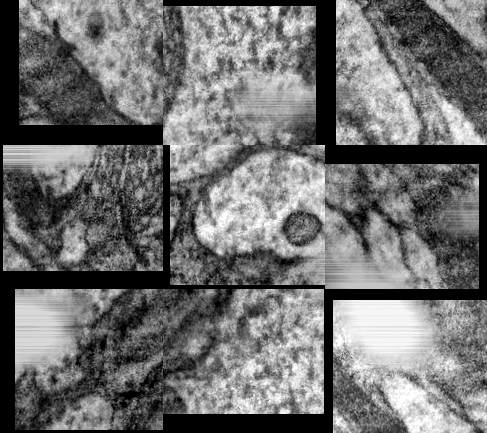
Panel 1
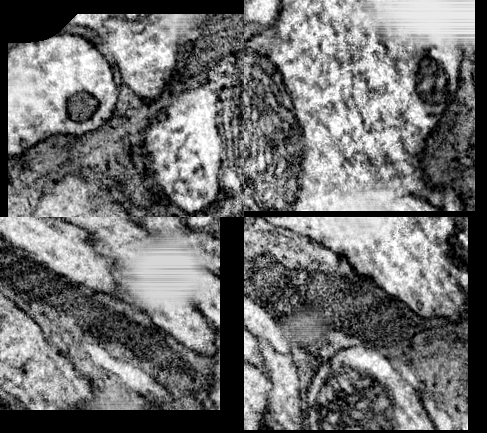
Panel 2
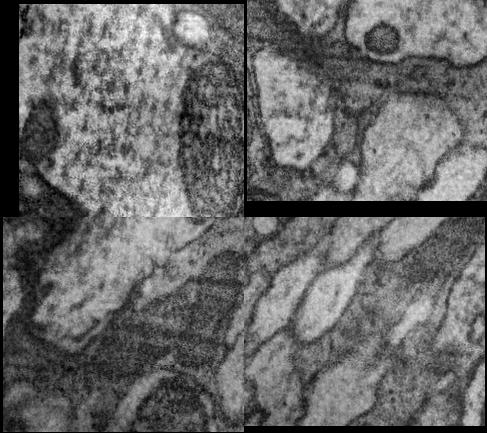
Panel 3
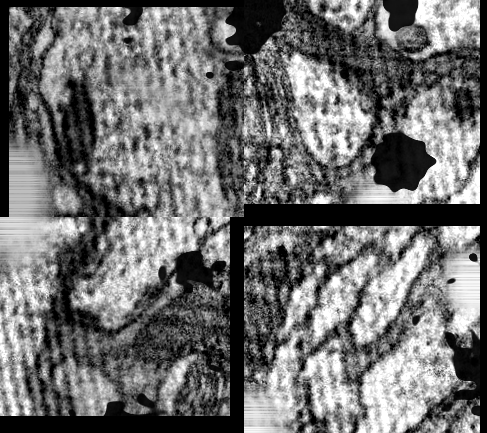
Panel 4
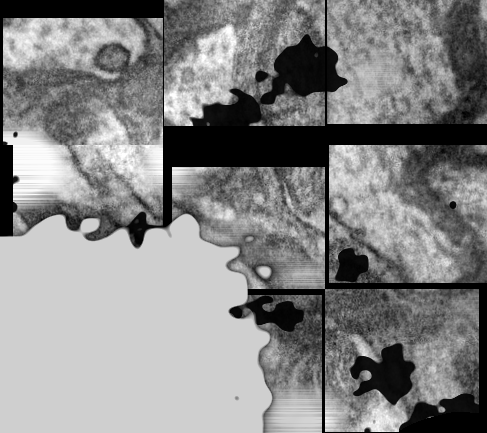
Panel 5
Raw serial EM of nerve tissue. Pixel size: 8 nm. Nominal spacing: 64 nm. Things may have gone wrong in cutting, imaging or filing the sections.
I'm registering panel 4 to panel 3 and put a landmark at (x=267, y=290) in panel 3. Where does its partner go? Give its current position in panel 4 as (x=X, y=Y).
(x=311, y=307)

